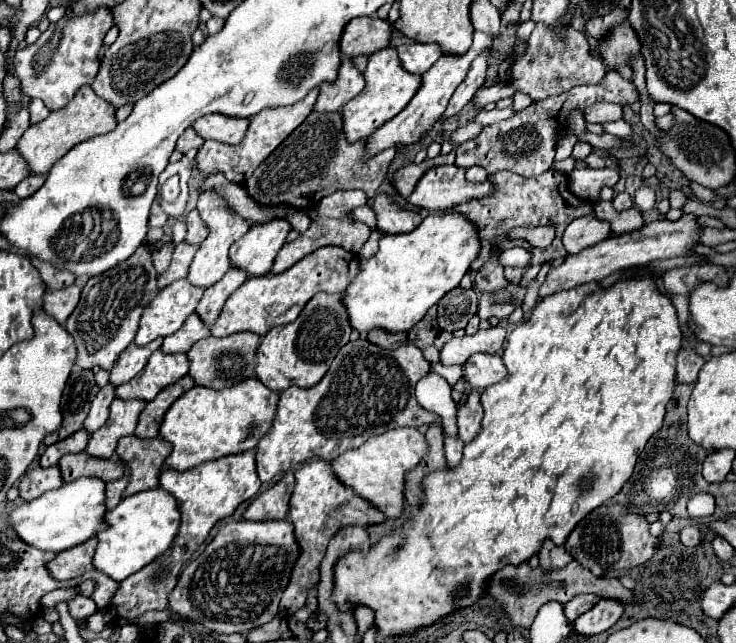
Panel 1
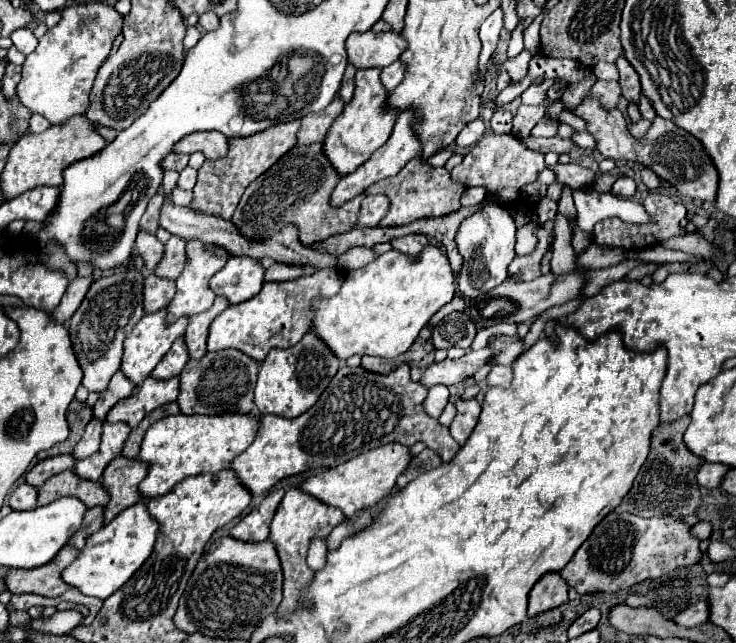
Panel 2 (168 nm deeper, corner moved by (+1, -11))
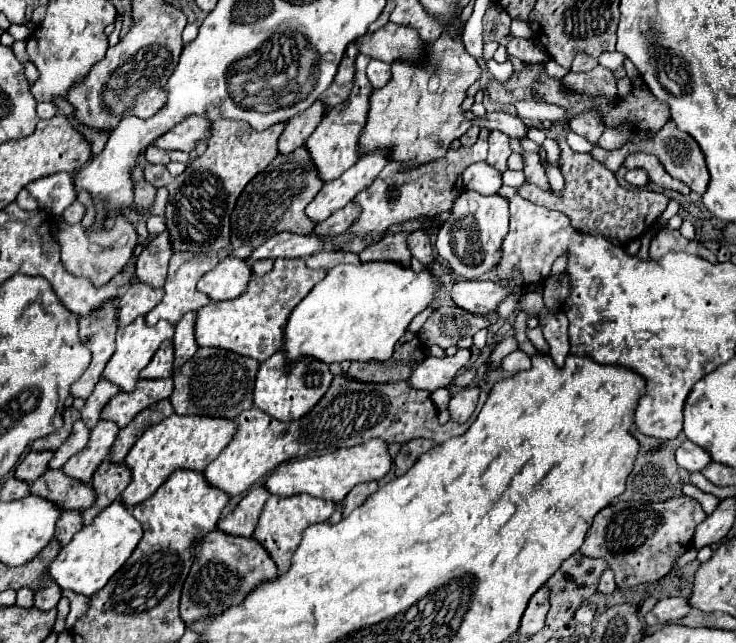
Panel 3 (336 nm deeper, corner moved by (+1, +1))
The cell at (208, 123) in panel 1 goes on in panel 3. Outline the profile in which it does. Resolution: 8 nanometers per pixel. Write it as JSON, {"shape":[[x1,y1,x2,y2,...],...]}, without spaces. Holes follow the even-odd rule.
{"shape":[[186,116,180,124,170,128,166,134,154,140,154,146,162,150,182,150,182,152,192,152,194,146,202,140,208,138,208,120,204,116]]}

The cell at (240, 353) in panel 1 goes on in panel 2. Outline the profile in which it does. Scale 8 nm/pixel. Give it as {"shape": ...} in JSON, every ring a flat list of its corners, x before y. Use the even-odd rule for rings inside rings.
{"shape":[[240,350,208,352,200,360,188,360,180,374,180,412,182,414,226,414,254,410,254,384,260,362]]}

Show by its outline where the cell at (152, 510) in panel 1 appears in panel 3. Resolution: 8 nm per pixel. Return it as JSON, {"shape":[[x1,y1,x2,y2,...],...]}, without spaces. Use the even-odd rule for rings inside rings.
{"shape":[[112,502,104,512,100,512,94,522,90,526,84,526,68,546,64,546,58,556,54,558,54,562,50,564,50,578,60,586,60,590,72,590,76,594,84,594,84,596,92,596,94,592,98,592,98,588,102,588,110,576,130,558,130,552,136,548,138,540,142,538,142,526,134,520,134,516,130,516,130,510,122,504,122,502]]}

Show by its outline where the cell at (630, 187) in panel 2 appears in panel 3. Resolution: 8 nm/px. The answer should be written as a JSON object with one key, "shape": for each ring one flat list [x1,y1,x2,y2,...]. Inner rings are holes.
{"shape":[[634,168,626,172,626,180,634,186,644,186,648,182,648,172,644,168]]}

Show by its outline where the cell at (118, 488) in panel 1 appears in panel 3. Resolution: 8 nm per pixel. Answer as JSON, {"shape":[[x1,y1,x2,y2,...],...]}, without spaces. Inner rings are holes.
{"shape":[[64,512,64,514,58,518,58,522,56,522,54,538,58,540,60,546,66,546,78,530,82,530,80,512]]}

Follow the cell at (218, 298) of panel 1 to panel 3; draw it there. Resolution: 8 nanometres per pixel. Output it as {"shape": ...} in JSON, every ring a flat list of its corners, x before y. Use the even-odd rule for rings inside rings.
{"shape":[[188,312,176,324,176,332,172,338,172,342,174,342,174,368,180,368,198,350,196,340,194,340,194,320,196,320,196,312]]}

